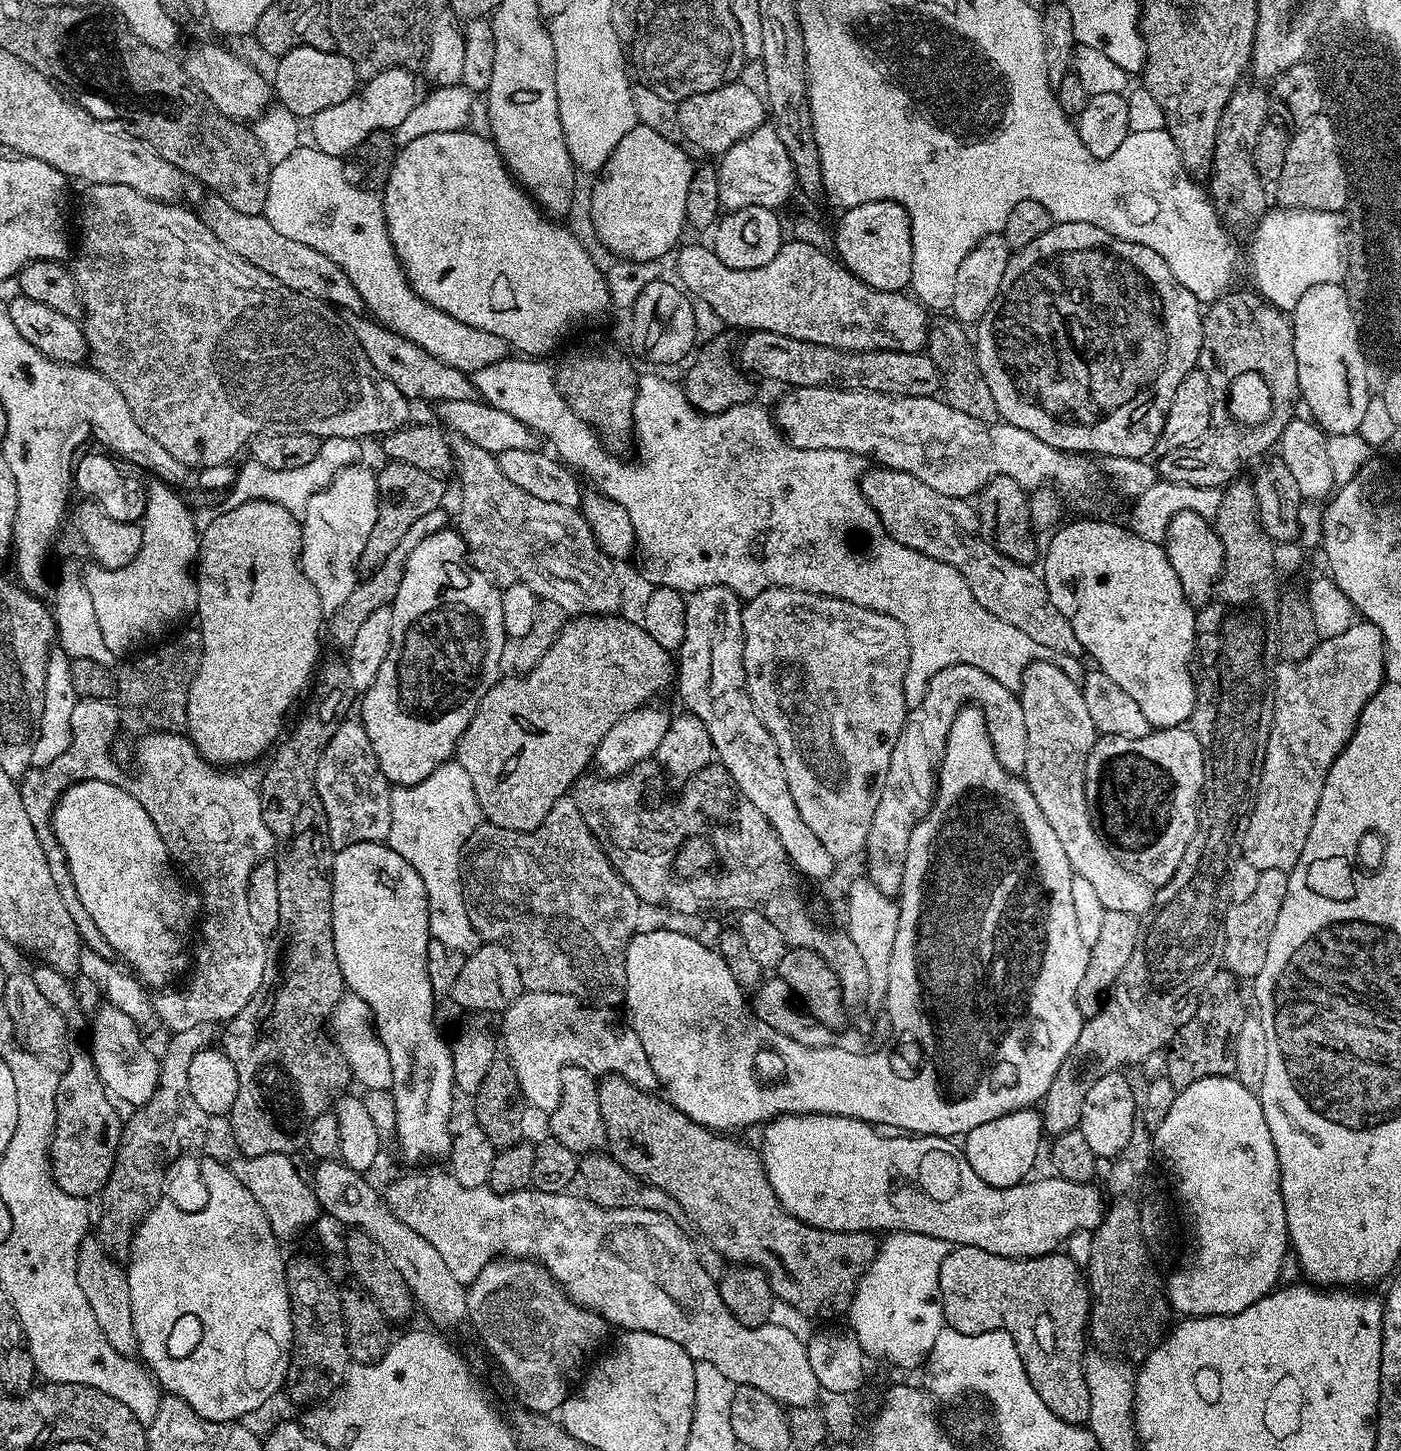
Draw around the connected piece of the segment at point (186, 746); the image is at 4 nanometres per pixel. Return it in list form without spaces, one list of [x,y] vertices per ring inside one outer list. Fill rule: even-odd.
[[[83,698],[77,699],[74,706],[74,714],[72,715],[72,743],[68,745],[66,758],[61,759],[55,766],[47,769],[43,773],[44,781],[40,784],[40,789],[36,789],[34,785],[23,785],[22,795],[24,798],[24,807],[28,810],[28,815],[32,817],[33,824],[37,826],[46,825],[50,820],[50,813],[53,811],[54,805],[65,788],[70,787],[75,781],[81,779],[82,772],[80,772],[80,760],[85,760],[88,763],[87,775],[93,780],[105,780],[111,784],[118,784],[122,788],[129,789],[135,800],[140,803],[146,810],[146,814],[150,814],[150,818],[154,822],[154,826],[158,830],[158,834],[162,838],[162,842],[168,847],[168,855],[181,869],[192,875],[192,880],[196,883],[195,891],[198,893],[199,903],[202,905],[202,919],[198,924],[198,940],[200,936],[200,945],[195,945],[194,959],[190,964],[190,975],[187,977],[188,985],[185,986],[181,992],[172,992],[176,990],[160,990],[155,993],[154,999],[151,1001],[150,1008],[156,1016],[169,1028],[169,1033],[175,1034],[182,1030],[190,1030],[190,1026],[198,1026],[198,1022],[210,1022],[211,1024],[220,1026],[225,1022],[230,1021],[236,1017],[238,1010],[246,1007],[246,1002],[250,1002],[250,998],[254,998],[254,994],[258,990],[258,986],[262,986],[262,970],[266,966],[266,958],[268,957],[269,945],[266,943],[266,938],[258,930],[258,926],[254,926],[254,922],[250,922],[250,906],[246,902],[246,894],[248,893],[248,883],[250,882],[250,874],[254,870],[254,866],[258,866],[258,862],[269,859],[270,853],[274,848],[274,841],[270,830],[266,826],[266,822],[262,818],[262,802],[260,801],[260,793],[255,787],[252,788],[244,780],[239,780],[236,776],[226,776],[225,771],[219,770],[217,767],[209,764],[200,756],[192,741],[188,739],[187,735],[176,733],[176,730],[152,730],[149,731],[149,736],[144,736],[136,744],[136,773],[133,776],[124,776],[124,772],[115,764],[114,761],[108,757],[108,747],[112,744],[112,739],[116,736],[116,731],[120,728],[121,709],[115,703],[106,700],[85,700]]]

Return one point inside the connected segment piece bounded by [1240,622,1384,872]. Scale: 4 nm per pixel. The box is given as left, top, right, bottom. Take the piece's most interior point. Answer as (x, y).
(1316, 701)

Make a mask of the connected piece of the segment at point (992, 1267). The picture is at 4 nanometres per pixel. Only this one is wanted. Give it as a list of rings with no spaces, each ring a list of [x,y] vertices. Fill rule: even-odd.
[[[961,1244],[942,1258],[940,1305],[945,1325],[962,1334],[1008,1332],[1018,1346],[1022,1366],[1026,1366],[1026,1374],[1034,1390],[1038,1390],[1038,1398],[1042,1398],[1042,1402],[1046,1402],[1062,1422],[1087,1425],[1090,1390],[1086,1390],[1084,1377],[1084,1340],[1086,1344],[1086,1329],[1090,1324],[1090,1289],[1081,1265],[1075,1264],[1060,1250],[1047,1256],[1032,1256],[1029,1260],[1011,1260],[998,1254],[986,1254],[986,1250],[978,1250],[978,1246]]]

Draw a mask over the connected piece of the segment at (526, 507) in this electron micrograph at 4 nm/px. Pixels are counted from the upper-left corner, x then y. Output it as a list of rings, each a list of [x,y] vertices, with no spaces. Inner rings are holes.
[[[453,435],[450,443],[452,446],[454,472],[457,477],[460,475],[460,525],[458,525],[458,531],[461,538],[464,539],[464,547],[468,550],[471,567],[475,568],[477,572],[486,574],[486,578],[490,578],[493,584],[497,586],[528,584],[530,590],[534,590],[534,594],[540,600],[558,602],[558,606],[562,606],[564,613],[572,618],[577,616],[607,616],[621,611],[620,576],[616,573],[616,568],[618,568],[617,561],[600,549],[594,534],[590,530],[590,526],[586,522],[583,511],[570,506],[558,506],[558,502],[542,502],[542,498],[534,498],[534,494],[526,494],[526,490],[520,489],[519,486],[514,486],[514,482],[510,482],[510,478],[506,478],[506,474],[502,474],[502,470],[498,470],[498,462],[495,455],[482,450],[482,446],[474,446],[474,442],[466,442],[466,438],[458,435]]]

